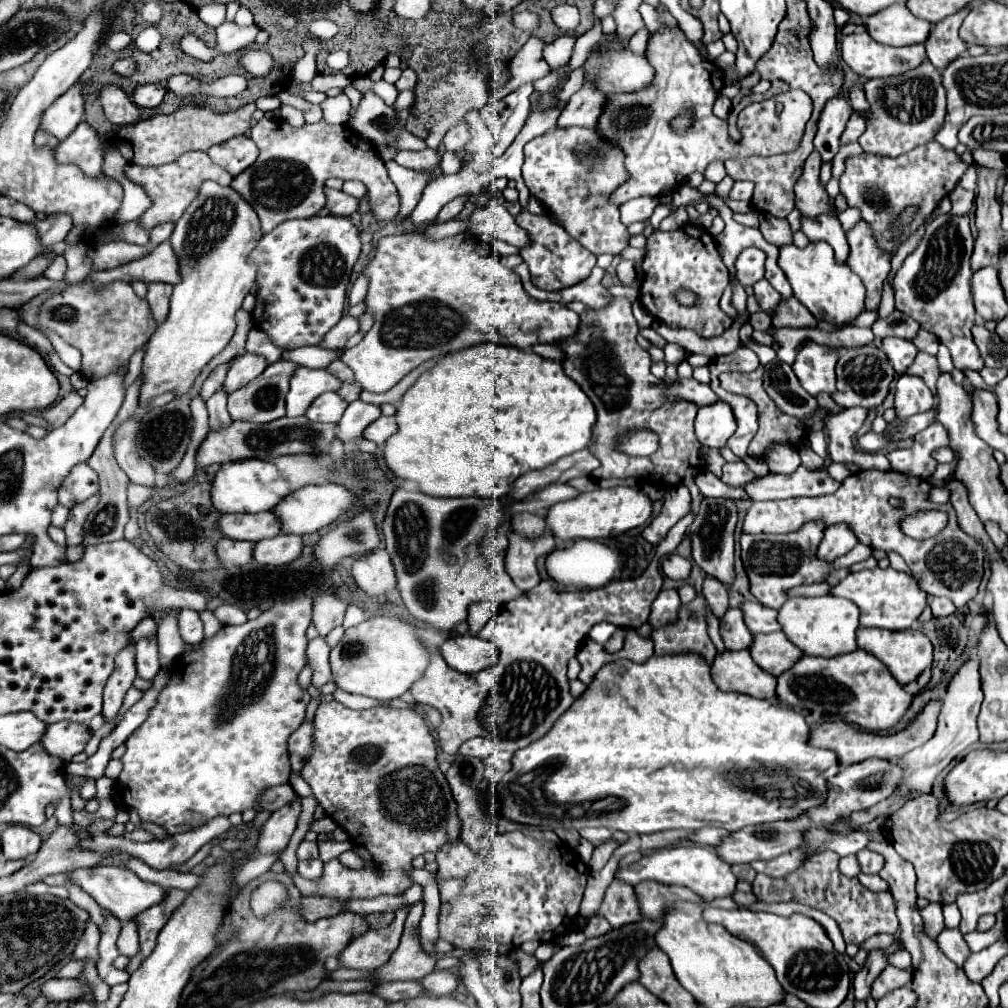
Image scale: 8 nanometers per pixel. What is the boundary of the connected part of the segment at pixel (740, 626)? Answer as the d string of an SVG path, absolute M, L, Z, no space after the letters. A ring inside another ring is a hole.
M732 609L724 617L724 623L720 623L720 631L724 637L724 643L730 651L740 651L740 649L750 649L752 645L752 631L744 623L742 609Z

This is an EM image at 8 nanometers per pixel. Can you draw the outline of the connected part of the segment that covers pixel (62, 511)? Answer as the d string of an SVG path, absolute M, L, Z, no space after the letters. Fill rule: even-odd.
M58 504L51 515L51 524L62 528L67 520L69 509Z

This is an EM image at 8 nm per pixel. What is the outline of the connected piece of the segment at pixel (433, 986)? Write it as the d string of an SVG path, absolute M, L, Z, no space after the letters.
M434 969L422 979L422 985L430 995L450 995L458 987L458 975L446 969Z

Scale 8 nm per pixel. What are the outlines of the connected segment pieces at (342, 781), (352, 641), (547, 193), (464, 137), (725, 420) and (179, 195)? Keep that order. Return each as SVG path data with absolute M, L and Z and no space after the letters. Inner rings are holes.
M338 701L320 703L314 715L316 725L316 747L302 769L304 781L312 787L314 797L320 801L324 811L348 831L354 845L362 845L370 851L372 861L378 871L362 869L352 871L338 861L324 865L320 879L310 881L294 873L294 885L302 895L314 897L334 897L334 899L372 899L378 895L398 895L409 888L413 882L408 876L412 869L412 859L428 851L438 853L444 845L460 839L460 819L458 805L452 797L450 785L444 773L440 773L436 763L436 741L428 731L428 725L420 713L414 709L390 709L372 707L364 711L354 711Z
M384 615L346 629L344 639L330 651L330 665L332 679L340 689L378 701L390 701L402 697L418 679L424 677L424 671L430 665L430 653L424 647L416 625Z
M554 129L524 147L522 177L530 193L544 203L548 213L564 223L564 229L594 255L620 255L628 247L630 233L620 223L618 207L612 207L604 195L628 179L624 175L624 155L612 151L592 129Z
M460 123L458 127L454 127L452 131L446 133L444 147L446 147L446 151L450 151L450 153L458 155L460 159L464 159L464 155L466 155L464 145L468 143L468 139L470 139L470 127L466 123Z
M718 401L714 405L706 405L698 409L696 435L702 445L720 449L728 443L734 431L736 431L736 417L728 403Z
M192 151L192 153L184 153L180 159L176 159L174 163L168 165L160 165L160 167L140 167L140 165L126 165L124 169L126 177L140 185L146 195L152 199L150 209L146 209L140 217L138 223L144 229L152 229L162 221L172 221L176 223L180 219L180 215L184 213L184 207L188 207L188 203L192 203L192 199L198 195L200 183L206 179L212 179L220 185L230 185L232 177L228 175L228 171L224 171L220 165L212 163L212 159L208 159L208 153L202 151Z

